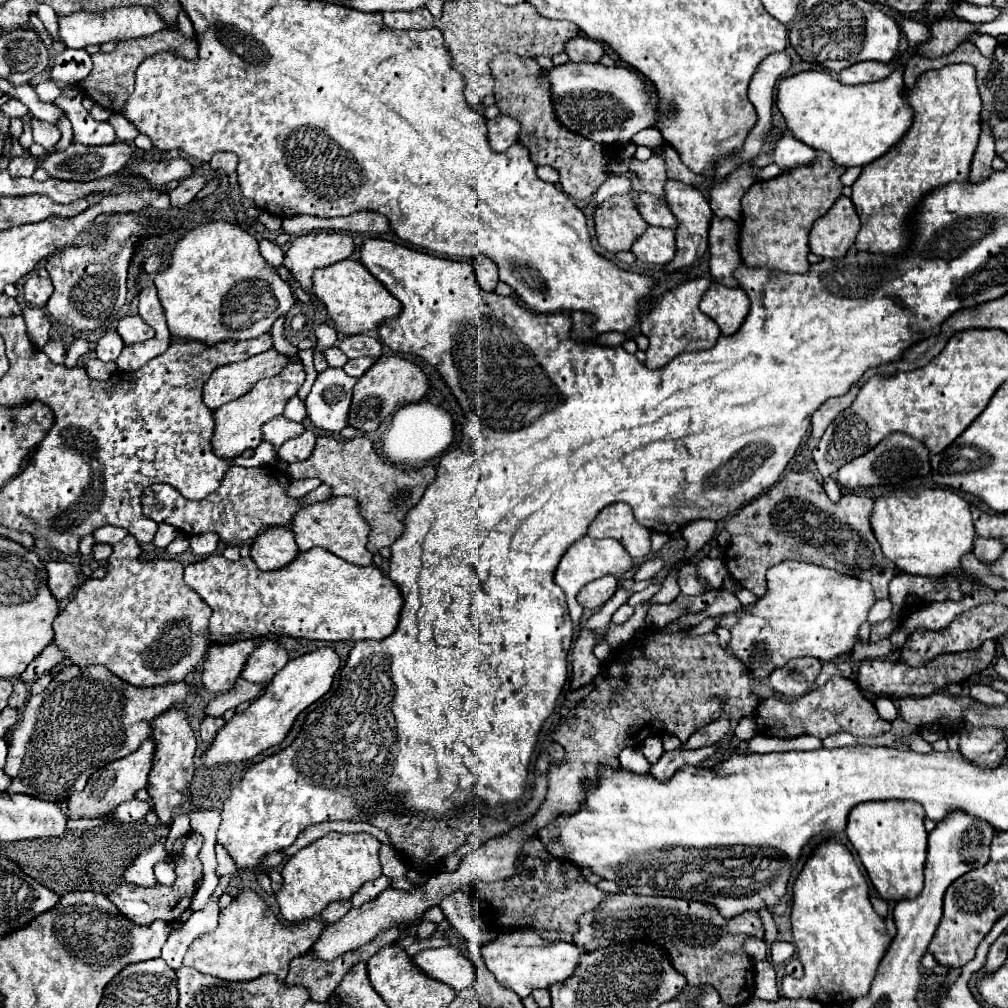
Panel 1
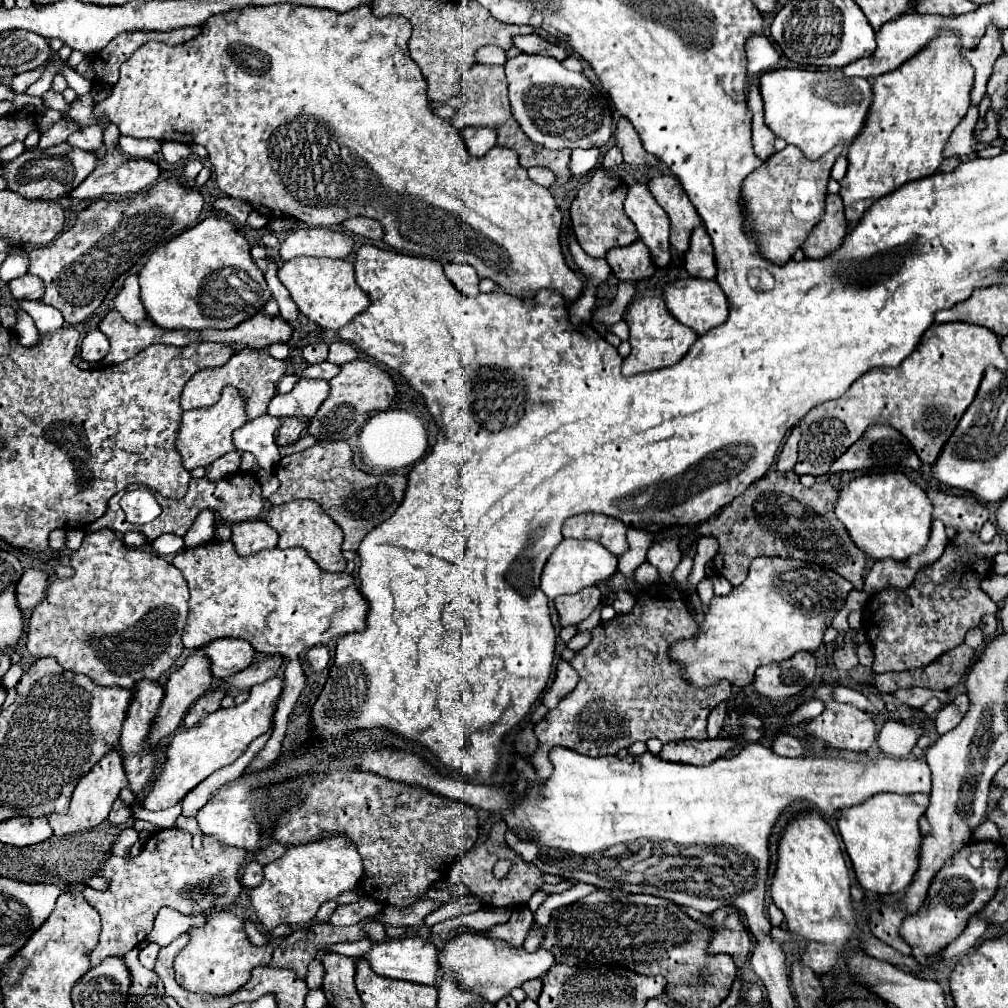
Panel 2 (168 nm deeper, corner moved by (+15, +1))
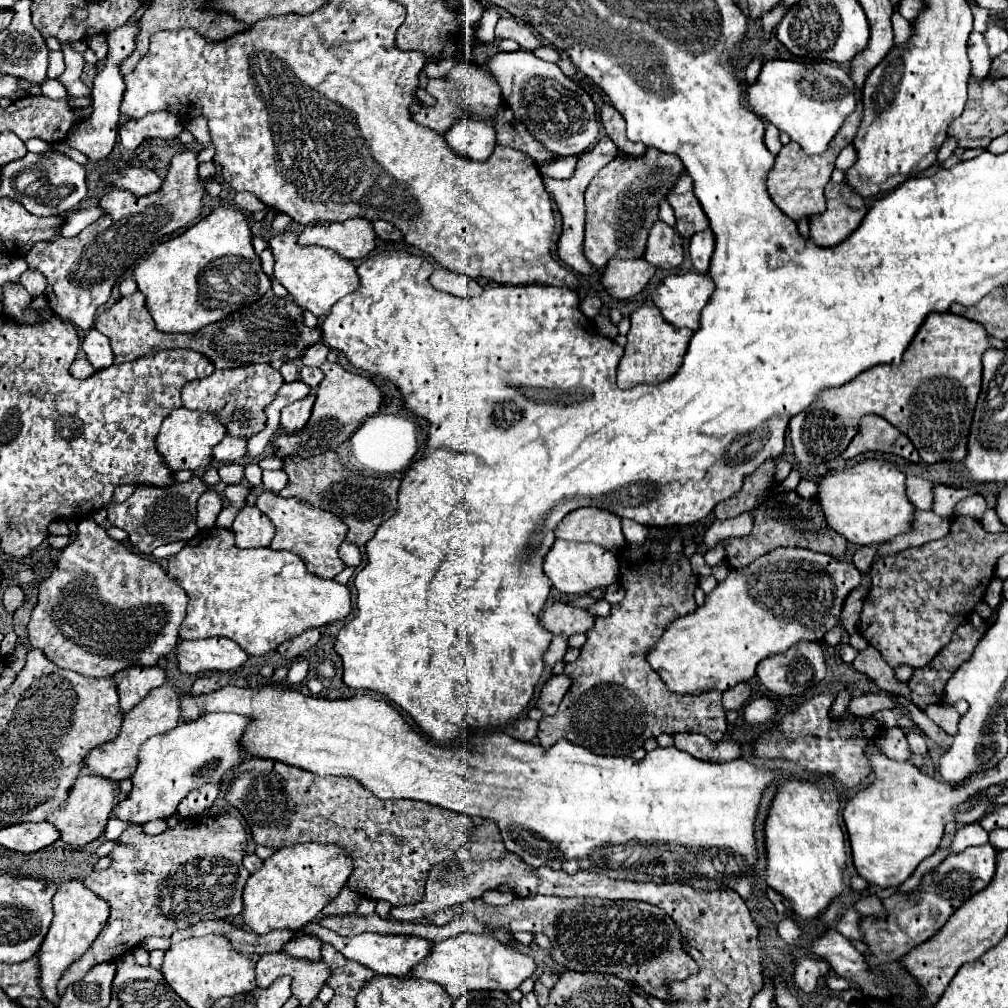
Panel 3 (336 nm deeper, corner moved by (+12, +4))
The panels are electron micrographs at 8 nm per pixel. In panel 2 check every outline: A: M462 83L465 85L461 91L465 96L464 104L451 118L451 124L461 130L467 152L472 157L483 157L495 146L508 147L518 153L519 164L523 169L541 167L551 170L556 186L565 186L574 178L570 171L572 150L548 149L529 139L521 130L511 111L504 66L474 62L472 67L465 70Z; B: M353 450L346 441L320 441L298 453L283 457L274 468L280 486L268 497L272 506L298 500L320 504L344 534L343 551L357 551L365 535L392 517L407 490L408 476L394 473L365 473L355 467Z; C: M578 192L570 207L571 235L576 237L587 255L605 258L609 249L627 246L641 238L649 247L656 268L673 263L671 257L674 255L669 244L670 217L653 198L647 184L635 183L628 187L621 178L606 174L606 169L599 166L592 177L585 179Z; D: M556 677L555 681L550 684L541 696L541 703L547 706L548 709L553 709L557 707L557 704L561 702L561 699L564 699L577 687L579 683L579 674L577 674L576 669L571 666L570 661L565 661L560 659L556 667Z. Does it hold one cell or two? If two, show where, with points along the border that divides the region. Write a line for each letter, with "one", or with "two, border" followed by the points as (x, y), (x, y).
A: two, border (461, 130), (467, 125), (489, 126), (496, 133), (496, 145)
B: one
C: two, border (628, 187), (625, 190), (625, 197), (623, 199), (623, 212), (636, 229), (639, 237)
D: one

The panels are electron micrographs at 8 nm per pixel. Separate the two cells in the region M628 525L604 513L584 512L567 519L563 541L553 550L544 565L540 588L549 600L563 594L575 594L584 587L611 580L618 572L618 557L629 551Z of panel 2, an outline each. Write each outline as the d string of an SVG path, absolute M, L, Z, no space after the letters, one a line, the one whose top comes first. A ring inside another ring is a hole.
M584 512L567 519L562 528L563 538L593 540L601 543L616 557L629 551L628 525L604 513Z
M563 538L544 565L540 588L549 600L554 600L563 594L575 594L584 587L598 585L606 579L611 580L616 572L618 572L618 557L602 547L601 543Z

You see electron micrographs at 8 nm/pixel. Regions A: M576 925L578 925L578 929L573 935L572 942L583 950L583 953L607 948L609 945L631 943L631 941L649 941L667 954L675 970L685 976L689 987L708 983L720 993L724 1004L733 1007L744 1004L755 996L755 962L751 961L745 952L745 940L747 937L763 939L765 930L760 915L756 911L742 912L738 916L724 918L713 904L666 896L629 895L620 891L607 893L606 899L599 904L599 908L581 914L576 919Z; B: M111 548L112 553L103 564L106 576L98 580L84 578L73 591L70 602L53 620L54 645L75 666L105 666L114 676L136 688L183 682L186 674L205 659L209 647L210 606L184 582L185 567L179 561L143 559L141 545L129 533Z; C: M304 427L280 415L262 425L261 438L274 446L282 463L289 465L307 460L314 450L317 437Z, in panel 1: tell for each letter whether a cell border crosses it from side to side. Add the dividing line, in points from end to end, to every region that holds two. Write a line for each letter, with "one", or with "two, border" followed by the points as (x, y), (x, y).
A: one
B: one
C: two, border (307, 429), (300, 435), (295, 435), (285, 441), (278, 448), (278, 453)

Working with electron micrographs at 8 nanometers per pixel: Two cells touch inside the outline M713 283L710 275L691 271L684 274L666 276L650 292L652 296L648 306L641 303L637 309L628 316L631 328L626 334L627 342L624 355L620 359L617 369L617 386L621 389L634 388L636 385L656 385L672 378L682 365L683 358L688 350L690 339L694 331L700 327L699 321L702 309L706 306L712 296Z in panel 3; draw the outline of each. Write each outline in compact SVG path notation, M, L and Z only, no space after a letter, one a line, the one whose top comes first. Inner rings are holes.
M691 271L666 276L650 292L653 304L664 320L676 328L695 331L700 327L702 309L712 296L713 283L710 275Z
M641 303L628 316L631 328L626 334L627 342L624 355L617 369L617 386L621 389L634 388L636 385L656 385L672 378L682 365L694 331L676 328L662 318L660 310L653 304Z

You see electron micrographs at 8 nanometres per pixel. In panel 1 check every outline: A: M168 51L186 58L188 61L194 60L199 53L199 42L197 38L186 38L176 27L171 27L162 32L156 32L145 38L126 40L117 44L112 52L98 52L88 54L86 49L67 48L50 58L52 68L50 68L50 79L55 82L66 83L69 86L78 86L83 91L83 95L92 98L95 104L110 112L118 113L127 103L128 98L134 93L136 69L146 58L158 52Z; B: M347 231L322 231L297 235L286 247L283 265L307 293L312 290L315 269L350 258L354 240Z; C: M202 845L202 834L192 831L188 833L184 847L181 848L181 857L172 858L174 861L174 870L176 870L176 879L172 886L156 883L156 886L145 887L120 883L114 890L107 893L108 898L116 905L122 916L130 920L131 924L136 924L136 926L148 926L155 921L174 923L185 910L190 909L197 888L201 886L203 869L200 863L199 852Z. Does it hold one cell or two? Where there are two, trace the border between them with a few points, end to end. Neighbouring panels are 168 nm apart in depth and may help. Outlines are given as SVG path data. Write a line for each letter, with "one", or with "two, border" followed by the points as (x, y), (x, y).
A: two, border (91, 55), (91, 72), (78, 85)
B: one
C: one

